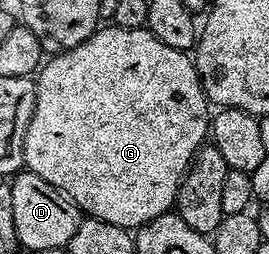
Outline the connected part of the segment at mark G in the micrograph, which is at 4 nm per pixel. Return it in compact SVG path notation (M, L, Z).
M101 26L83 42L79 42L79 46L50 55L36 73L35 83L35 110L31 114L31 122L27 122L27 134L23 138L25 168L28 171L39 174L43 182L51 182L51 186L55 186L55 190L59 190L71 202L75 202L86 217L111 222L111 226L136 230L168 213L176 205L177 190L181 187L181 181L184 180L194 156L206 143L211 132L211 105L205 99L205 91L197 73L194 57L188 51L167 46L145 26L139 29Z

